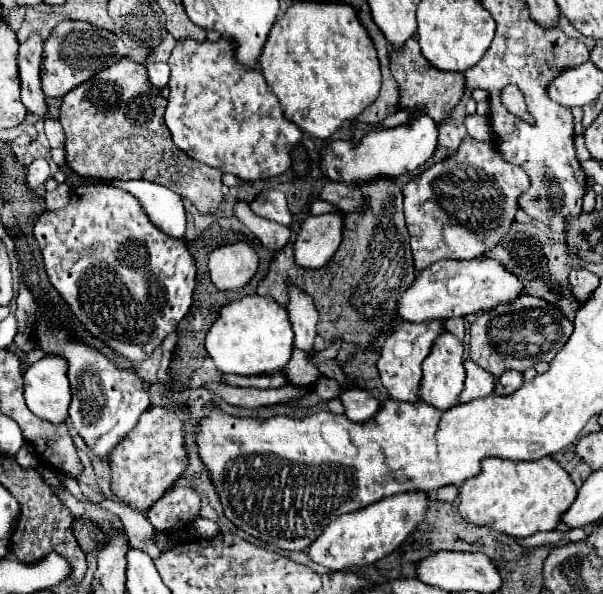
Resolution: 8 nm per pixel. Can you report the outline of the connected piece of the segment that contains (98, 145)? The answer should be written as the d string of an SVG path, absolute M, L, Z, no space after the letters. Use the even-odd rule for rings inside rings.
M124 58L62 98L58 118L66 134L68 166L84 178L102 182L150 180L188 198L200 214L214 214L224 198L222 170L192 160L172 142L172 134L164 124L166 100L142 80L148 80L146 68Z

